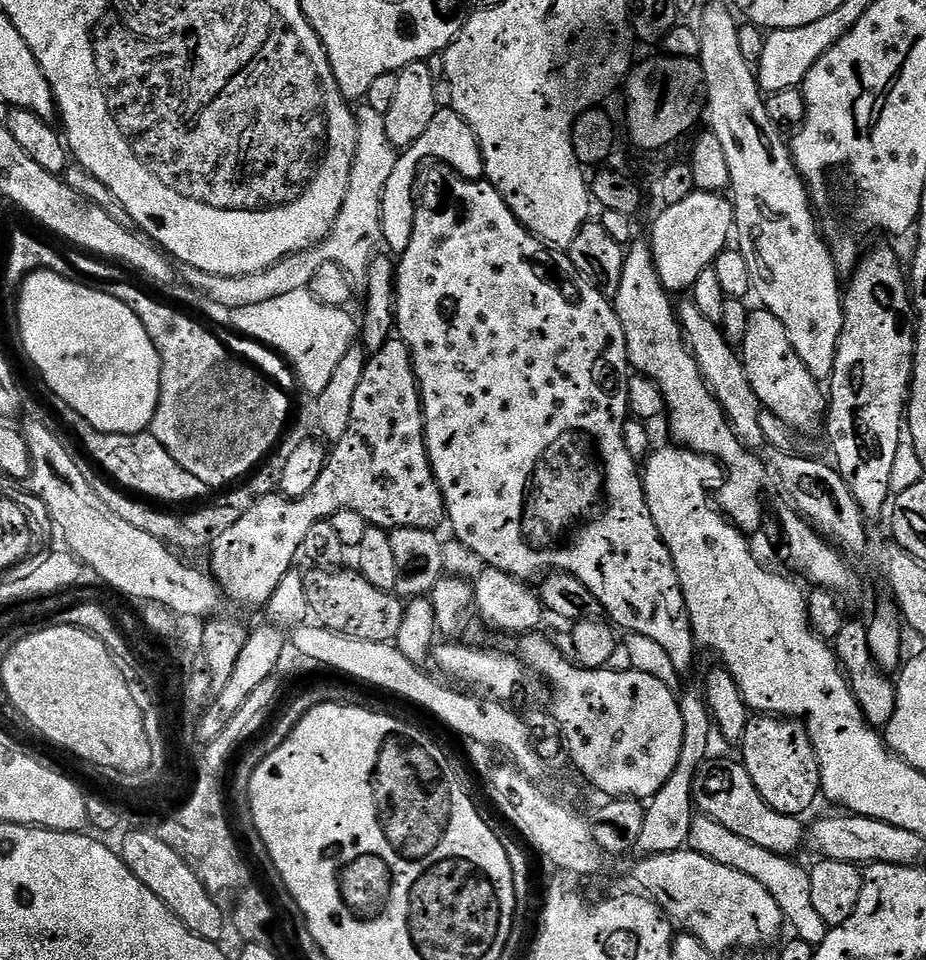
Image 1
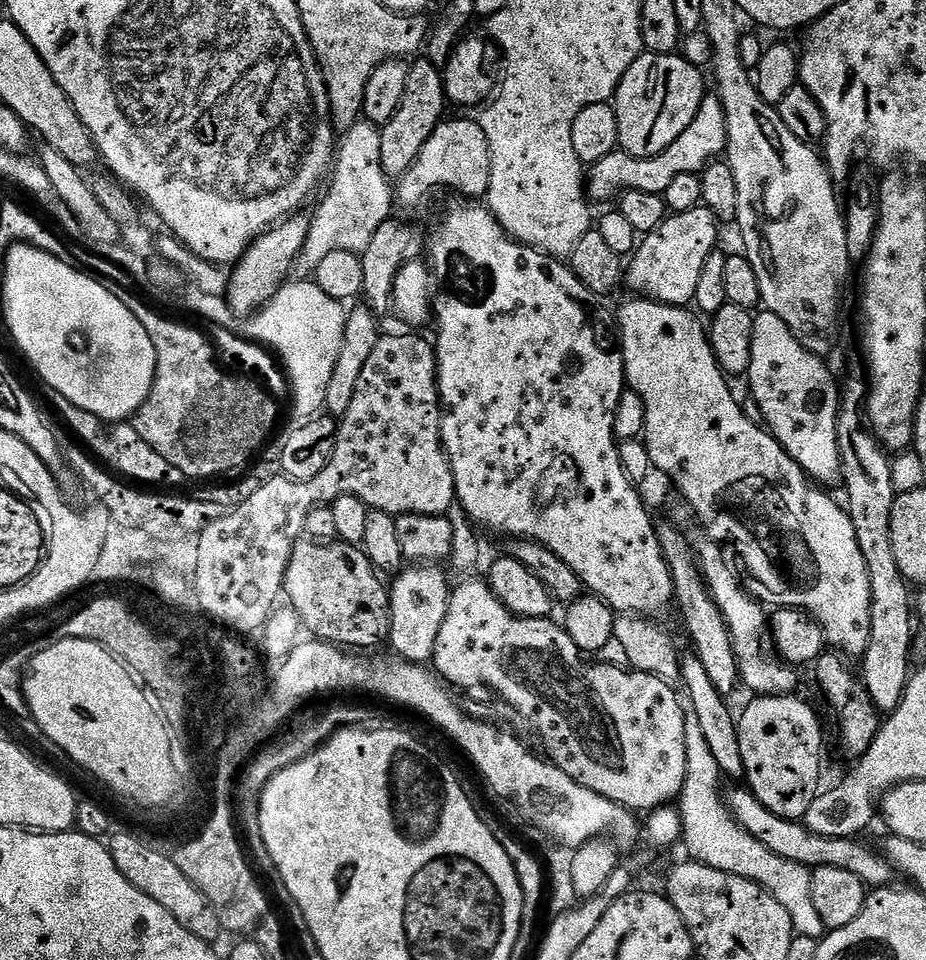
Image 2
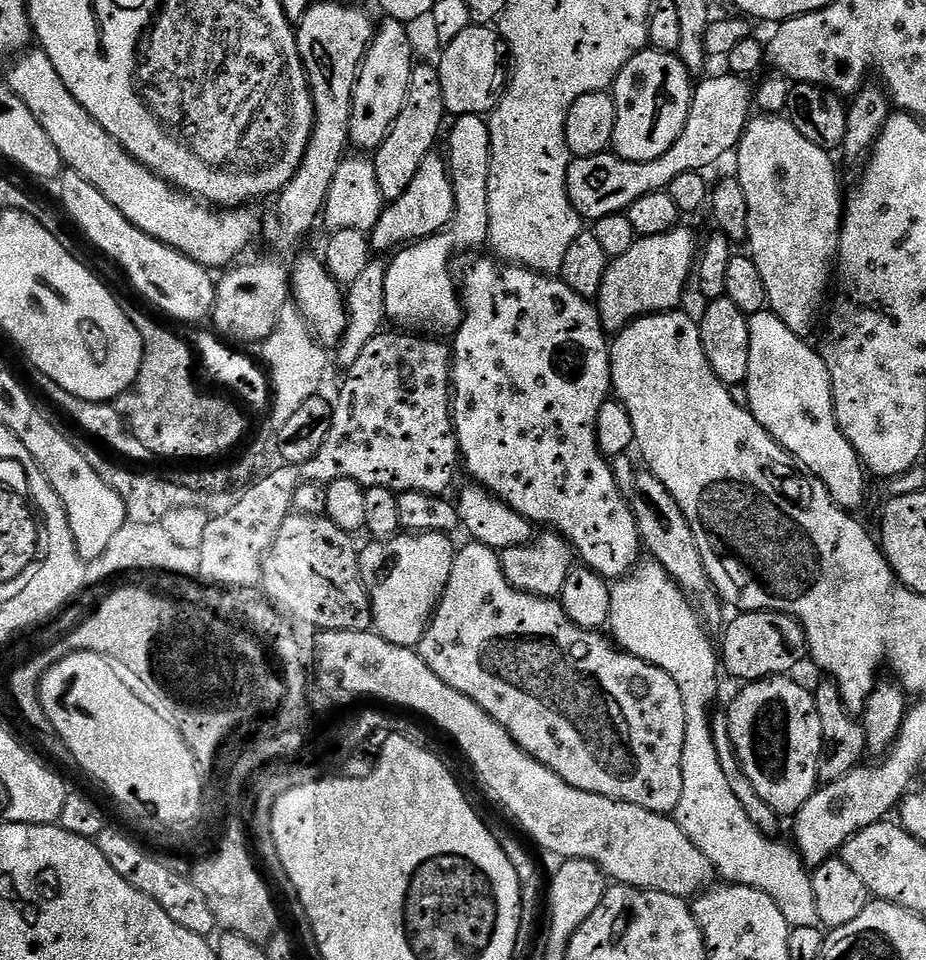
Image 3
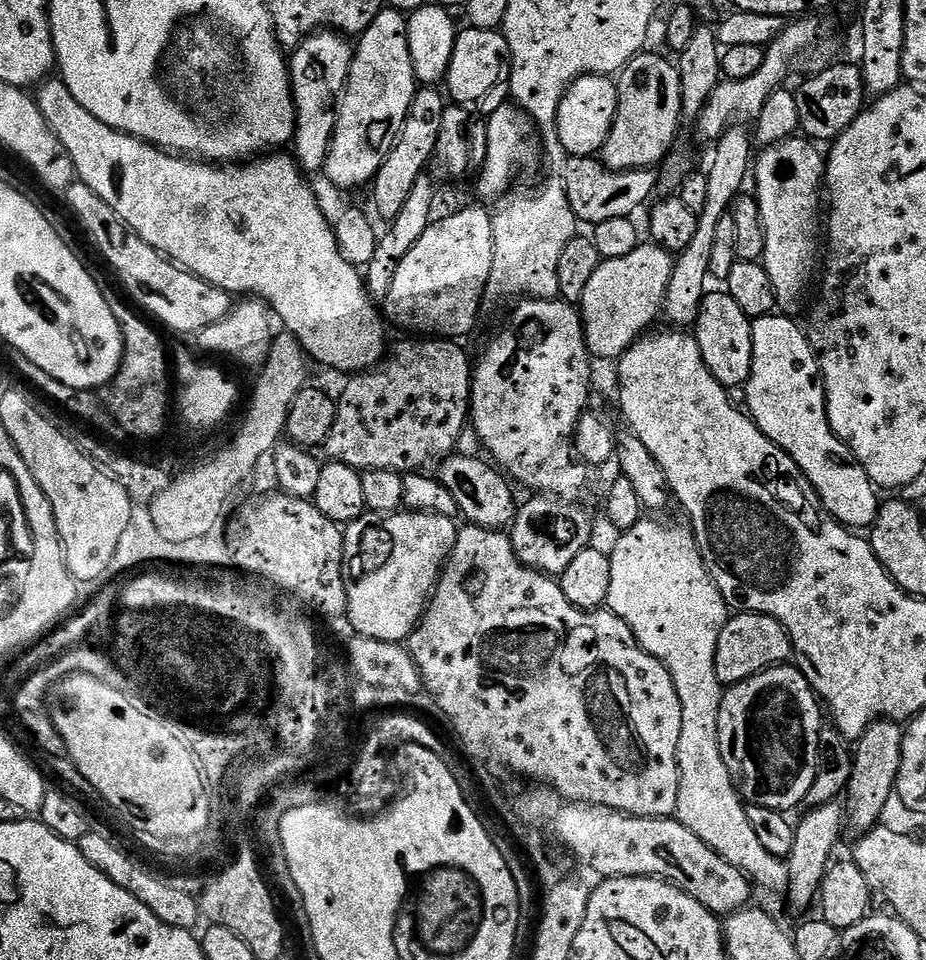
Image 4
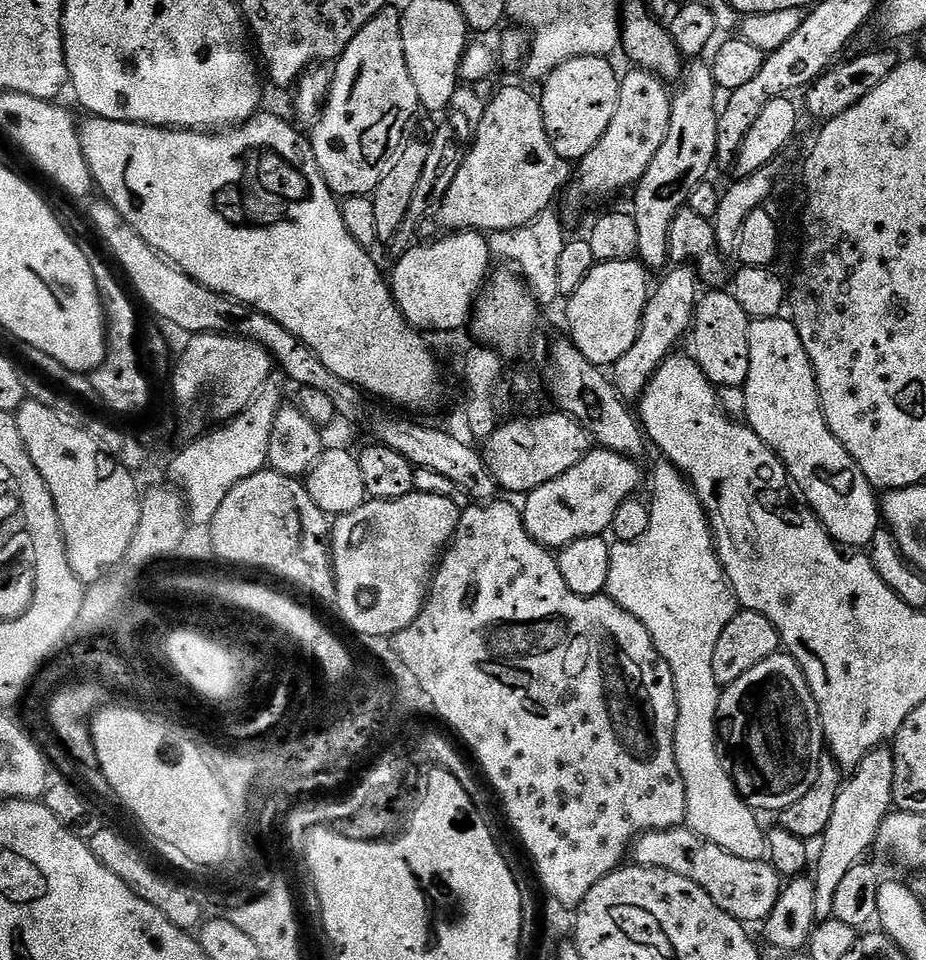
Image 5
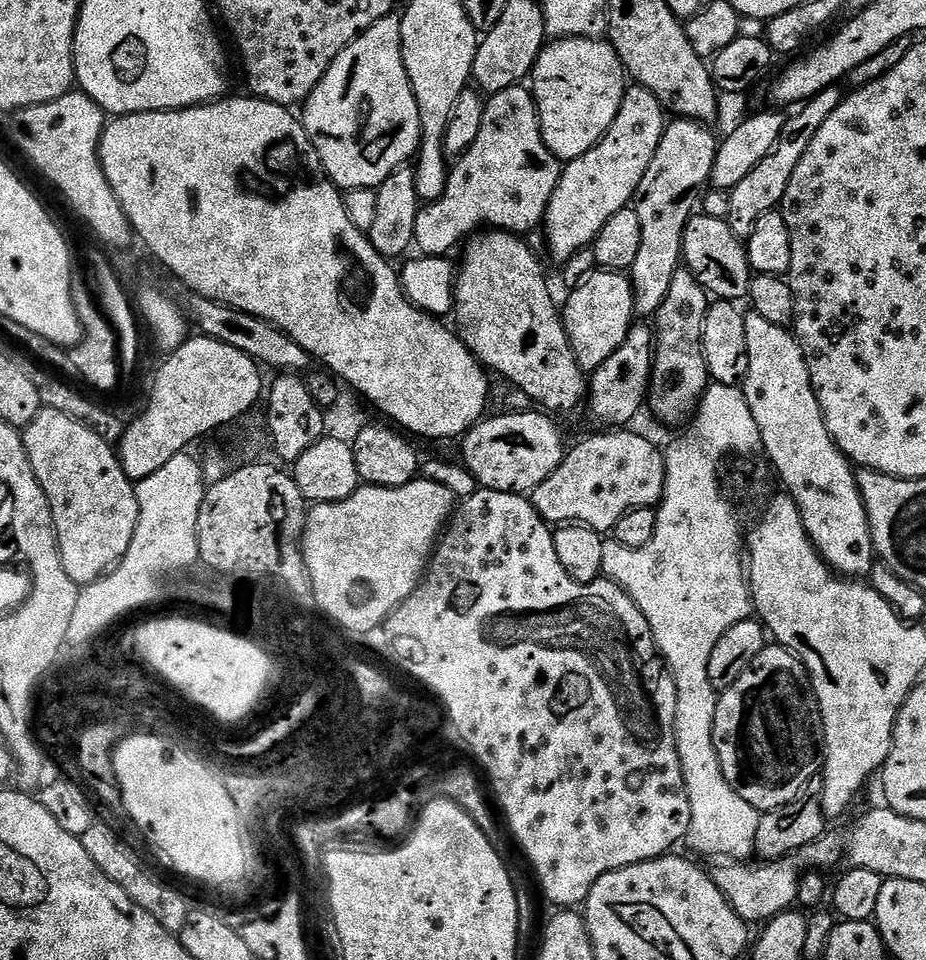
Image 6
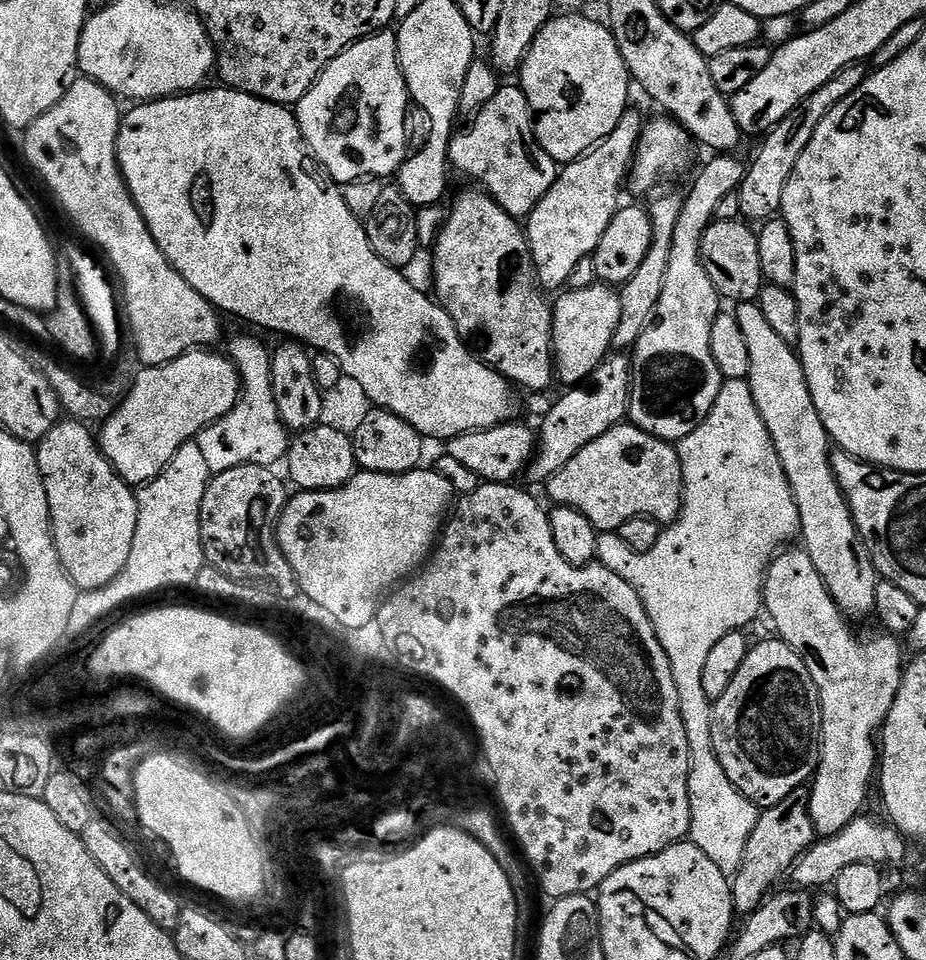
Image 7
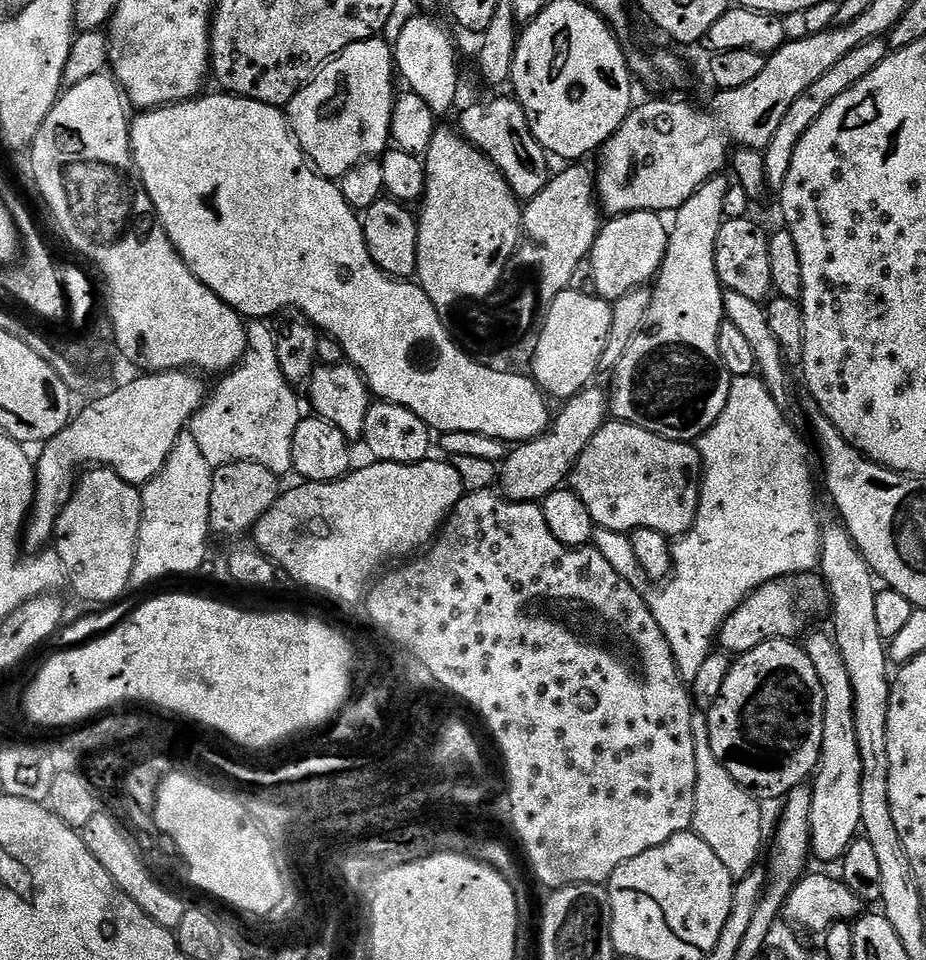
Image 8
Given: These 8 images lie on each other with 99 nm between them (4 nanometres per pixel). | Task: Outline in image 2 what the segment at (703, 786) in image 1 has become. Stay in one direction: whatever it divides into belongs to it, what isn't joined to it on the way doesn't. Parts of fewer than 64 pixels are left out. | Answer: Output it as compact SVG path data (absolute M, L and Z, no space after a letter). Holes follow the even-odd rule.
M732 786L736 788L727 789L726 803L731 810L732 816L742 827L749 832L766 850L774 850L778 858L786 858L790 862L798 862L807 868L821 868L822 866L838 866L850 870L850 874L858 874L865 885L888 886L893 883L894 869L888 863L888 857L859 844L856 838L833 838L831 836L819 836L817 832L811 832L808 825L798 820L787 820L762 806L758 798L747 786Z

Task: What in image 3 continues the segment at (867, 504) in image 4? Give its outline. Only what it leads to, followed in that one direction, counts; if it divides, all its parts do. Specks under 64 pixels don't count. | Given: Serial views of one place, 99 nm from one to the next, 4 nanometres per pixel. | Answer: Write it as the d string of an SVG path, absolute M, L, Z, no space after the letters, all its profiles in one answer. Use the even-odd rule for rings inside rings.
M765 310L754 314L748 322L750 326L750 370L746 381L748 400L746 407L761 426L769 432L780 446L787 450L792 459L811 474L821 480L832 500L839 508L857 510L864 504L864 476L866 469L860 463L860 456L850 446L836 421L836 407L832 401L832 379L826 362L815 347L808 345L803 336L794 334L771 311Z

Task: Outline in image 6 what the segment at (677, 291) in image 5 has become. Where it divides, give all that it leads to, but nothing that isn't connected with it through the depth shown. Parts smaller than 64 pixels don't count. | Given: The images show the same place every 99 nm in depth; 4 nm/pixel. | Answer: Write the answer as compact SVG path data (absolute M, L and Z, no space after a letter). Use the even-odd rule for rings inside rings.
M644 322L633 323L628 331L628 340L602 362L591 373L586 393L587 407L592 407L592 416L600 426L628 426L645 407L648 398L648 383L652 377L652 354L654 351L654 332Z

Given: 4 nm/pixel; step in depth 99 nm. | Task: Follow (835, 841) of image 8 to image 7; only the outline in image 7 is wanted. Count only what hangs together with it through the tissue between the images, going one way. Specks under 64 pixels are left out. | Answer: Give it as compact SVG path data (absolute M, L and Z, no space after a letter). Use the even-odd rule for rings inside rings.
M792 546L787 550L781 551L769 566L768 572L764 576L764 608L766 609L766 616L768 612L773 626L776 627L775 635L783 640L784 643L790 645L798 654L798 658L802 658L802 662L806 662L806 670L810 670L810 678L814 678L814 686L818 686L818 694L820 695L820 762L816 766L816 774L810 784L808 809L816 827L817 837L833 836L838 834L838 830L846 830L846 826L850 826L850 822L865 811L864 803L868 800L868 787L871 784L873 787L874 777L878 772L878 730L883 729L884 720L890 714L890 706L894 706L894 698L898 694L898 686L904 676L906 656L904 660L903 654L900 653L901 641L895 636L879 634L880 636L872 636L869 640L859 640L856 637L855 630L848 625L851 624L849 617L840 611L840 607L838 607L834 602L834 598L826 590L818 570L814 570L814 562L810 562L808 553L804 551L803 547Z

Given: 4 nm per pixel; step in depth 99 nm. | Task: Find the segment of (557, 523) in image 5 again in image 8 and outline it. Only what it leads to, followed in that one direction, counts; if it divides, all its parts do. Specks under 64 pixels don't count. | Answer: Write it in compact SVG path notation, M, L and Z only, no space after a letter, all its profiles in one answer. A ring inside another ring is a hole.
M605 422L590 438L586 450L576 460L570 477L571 487L582 498L582 506L590 510L590 518L596 528L605 528L631 534L639 528L657 531L669 538L685 536L696 517L700 501L701 465L698 452L691 443L667 440L645 428L623 422Z

